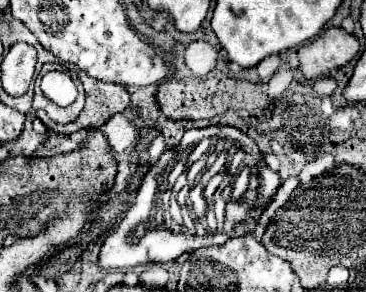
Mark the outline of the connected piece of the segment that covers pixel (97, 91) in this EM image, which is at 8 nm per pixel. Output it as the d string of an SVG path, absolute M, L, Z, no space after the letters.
M77 69L77 75L81 77L81 83L85 87L87 101L75 121L71 121L67 125L59 125L59 123L51 121L43 111L37 111L37 115L45 123L45 127L49 127L51 131L61 133L61 135L69 135L79 129L101 127L109 117L113 117L115 113L121 113L129 105L129 93L125 91L125 87L115 85L115 83L101 83L99 79L85 75L85 71L81 71L81 69Z

